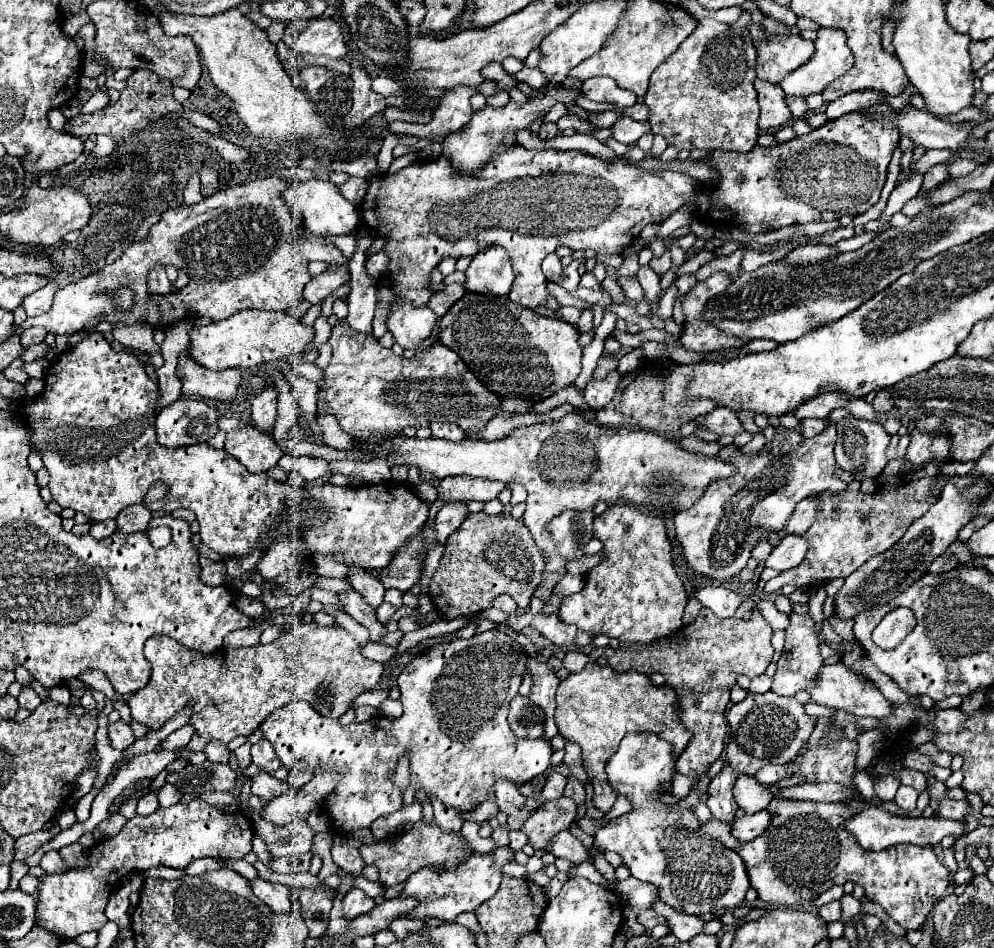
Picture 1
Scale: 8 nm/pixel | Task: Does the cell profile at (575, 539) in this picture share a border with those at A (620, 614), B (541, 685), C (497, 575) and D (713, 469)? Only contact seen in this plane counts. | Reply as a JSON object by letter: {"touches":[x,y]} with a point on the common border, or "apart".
{"A":{"touches":[592,526]},"B":"apart","C":"apart","D":{"touches":[551,533]}}

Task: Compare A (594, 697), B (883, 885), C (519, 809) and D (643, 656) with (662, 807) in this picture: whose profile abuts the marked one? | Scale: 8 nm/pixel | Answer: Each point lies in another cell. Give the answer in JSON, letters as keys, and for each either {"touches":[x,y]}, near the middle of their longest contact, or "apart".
{"A":{"touches":[618,748]},"B":{"touches":[745,867]},"C":"apart","D":{"touches":[675,765]}}

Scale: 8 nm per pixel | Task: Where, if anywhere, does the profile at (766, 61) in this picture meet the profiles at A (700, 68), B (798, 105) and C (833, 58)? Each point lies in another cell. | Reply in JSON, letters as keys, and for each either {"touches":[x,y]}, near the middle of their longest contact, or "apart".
{"A":{"touches":[754,47]},"B":"apart","C":{"touches":[801,65]}}

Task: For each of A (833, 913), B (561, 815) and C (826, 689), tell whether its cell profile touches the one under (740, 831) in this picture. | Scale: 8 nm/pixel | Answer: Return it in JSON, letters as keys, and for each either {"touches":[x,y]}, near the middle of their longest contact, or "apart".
{"A":"apart","B":"apart","C":"apart"}

